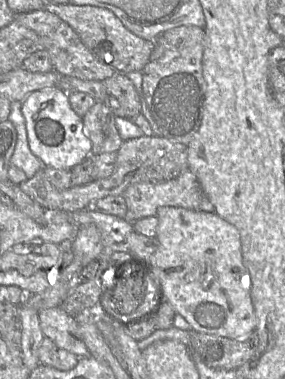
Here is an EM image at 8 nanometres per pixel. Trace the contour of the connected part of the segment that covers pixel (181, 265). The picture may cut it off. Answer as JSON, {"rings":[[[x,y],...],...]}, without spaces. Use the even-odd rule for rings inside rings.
{"rings":[[[161,207],[156,216],[158,227],[155,237],[159,246],[146,265],[159,280],[164,300],[177,314],[183,316],[195,331],[230,339],[250,335],[256,329],[257,317],[250,291],[244,290],[240,285],[241,277],[249,272],[243,264],[240,233],[237,228],[216,213],[181,207]]]}

